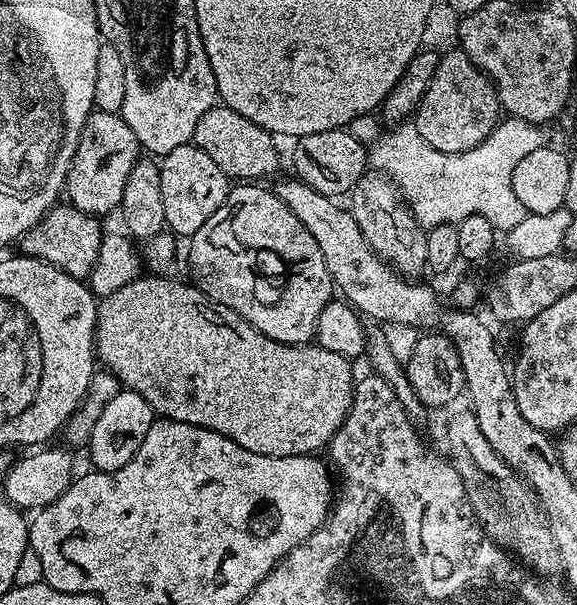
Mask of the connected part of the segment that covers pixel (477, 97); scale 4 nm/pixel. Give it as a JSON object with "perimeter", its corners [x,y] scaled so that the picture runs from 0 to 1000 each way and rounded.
{"perimeter":[[[787,78],[763,89],[754,124],[726,170],[712,205],[726,217],[726,223],[733,223],[733,230],[740,230],[747,243],[754,243],[754,250],[808,253],[816,250],[816,243],[830,243],[830,236],[837,236],[837,230],[851,223],[870,187],[870,177],[861,167],[861,147],[847,126],[827,114],[823,104],[816,104],[816,98],[808,88],[801,88],[797,79]]]}

